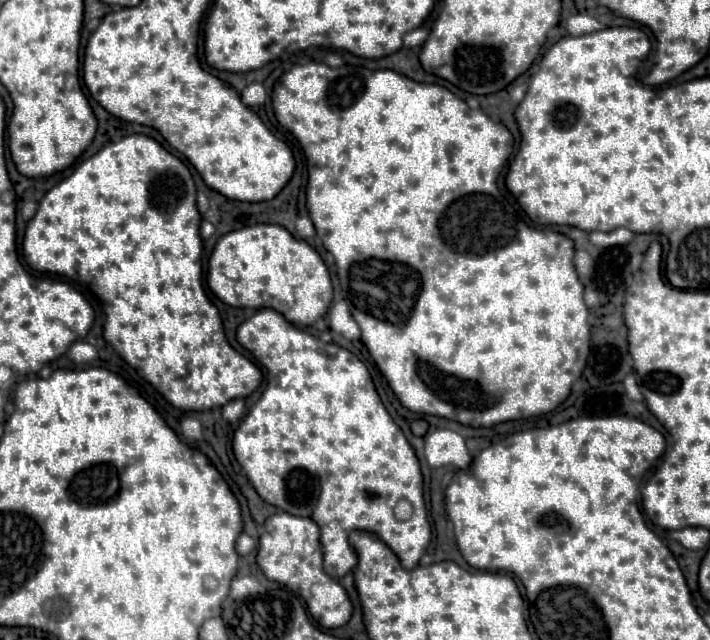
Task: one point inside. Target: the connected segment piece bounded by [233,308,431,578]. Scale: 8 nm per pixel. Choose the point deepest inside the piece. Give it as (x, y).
(320, 404)

